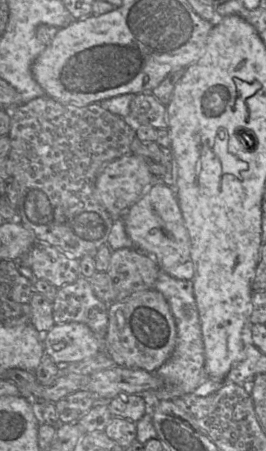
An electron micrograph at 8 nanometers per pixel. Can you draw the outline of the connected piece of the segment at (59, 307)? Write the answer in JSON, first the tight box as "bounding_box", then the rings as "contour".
{"bounding_box":[52,276,108,340],"contour":[[[80,276],[75,282],[57,289],[52,302],[55,324],[77,322],[87,325],[101,340],[108,327],[108,306],[99,300],[88,280]]]}

